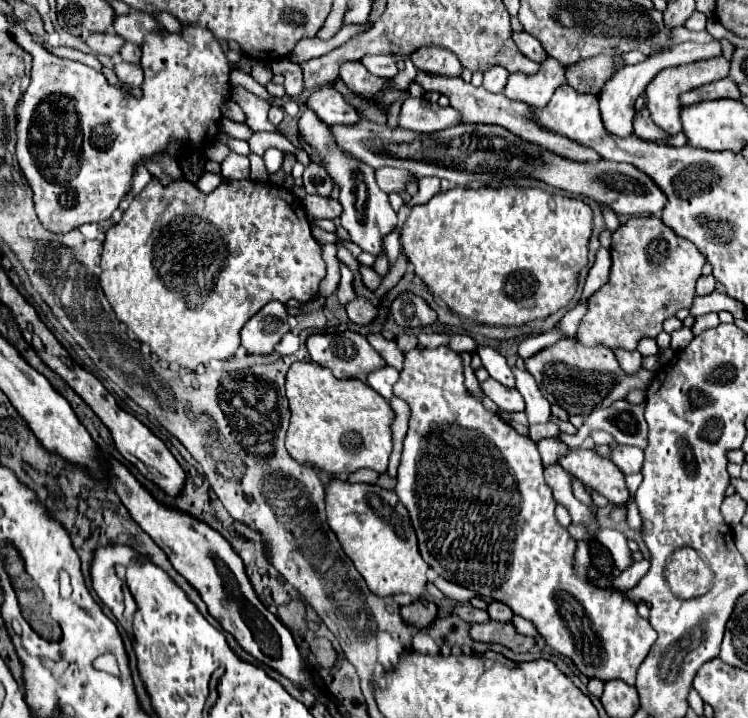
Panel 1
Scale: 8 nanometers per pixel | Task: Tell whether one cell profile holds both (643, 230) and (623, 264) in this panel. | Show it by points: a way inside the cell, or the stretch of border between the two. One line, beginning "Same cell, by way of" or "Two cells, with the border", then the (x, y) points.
Same cell, by way of (642, 244)

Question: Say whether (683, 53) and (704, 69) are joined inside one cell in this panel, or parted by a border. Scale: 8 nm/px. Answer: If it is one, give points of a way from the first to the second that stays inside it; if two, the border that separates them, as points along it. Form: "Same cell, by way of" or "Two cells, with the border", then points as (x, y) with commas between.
Two cells, with the border (645, 95), (648, 84), (664, 68), (681, 66), (682, 64), (707, 60), (708, 58), (722, 55)

